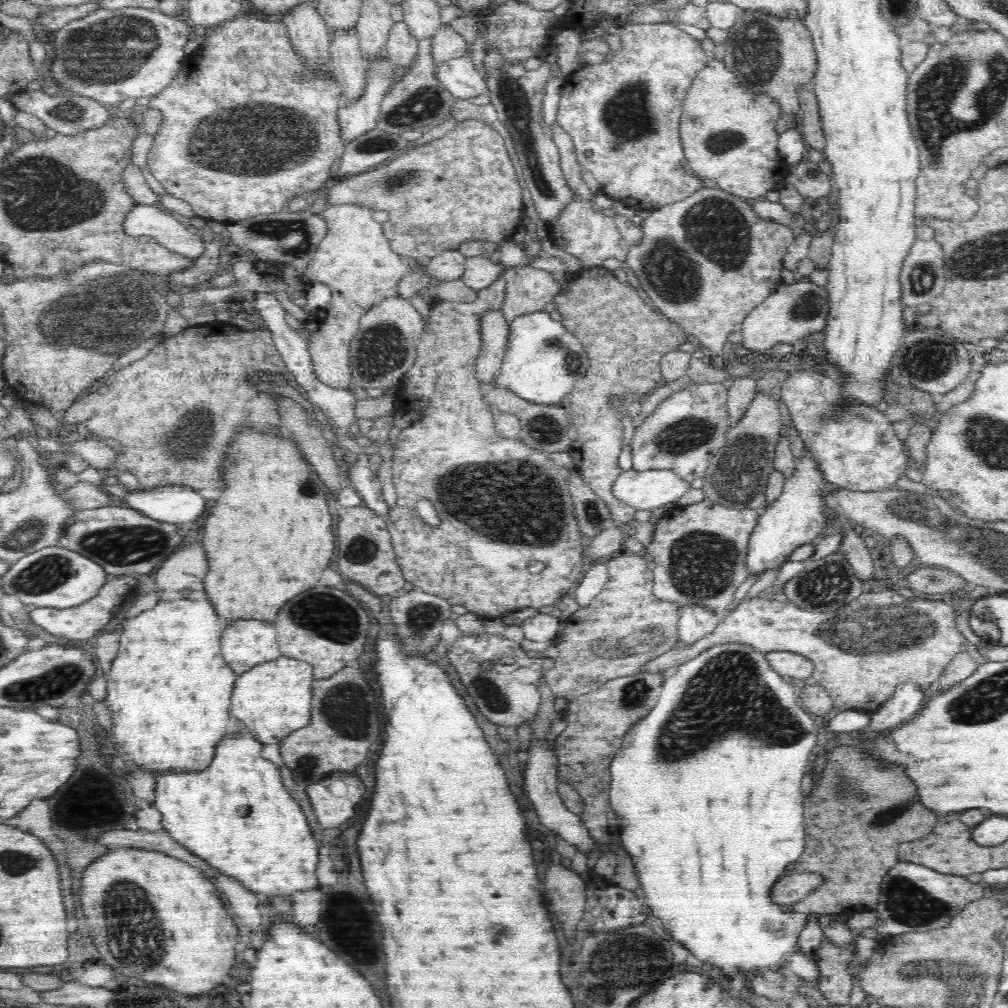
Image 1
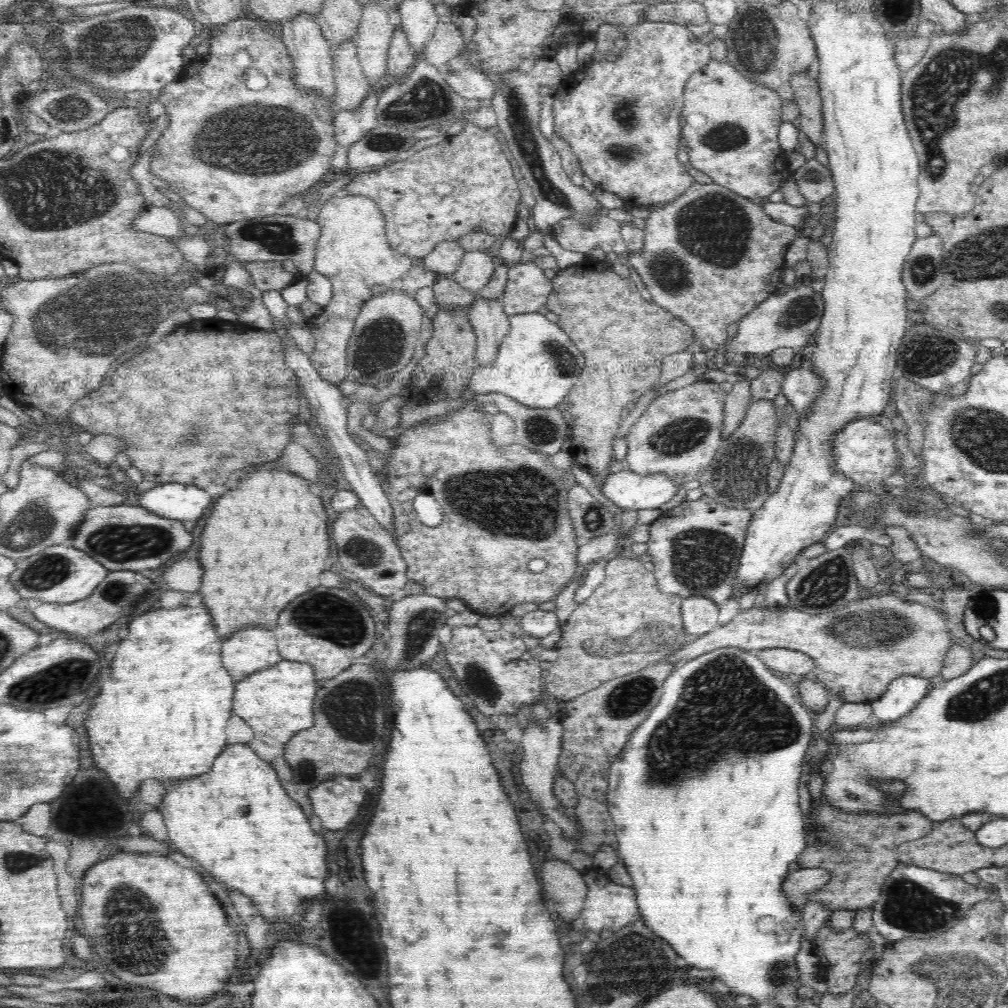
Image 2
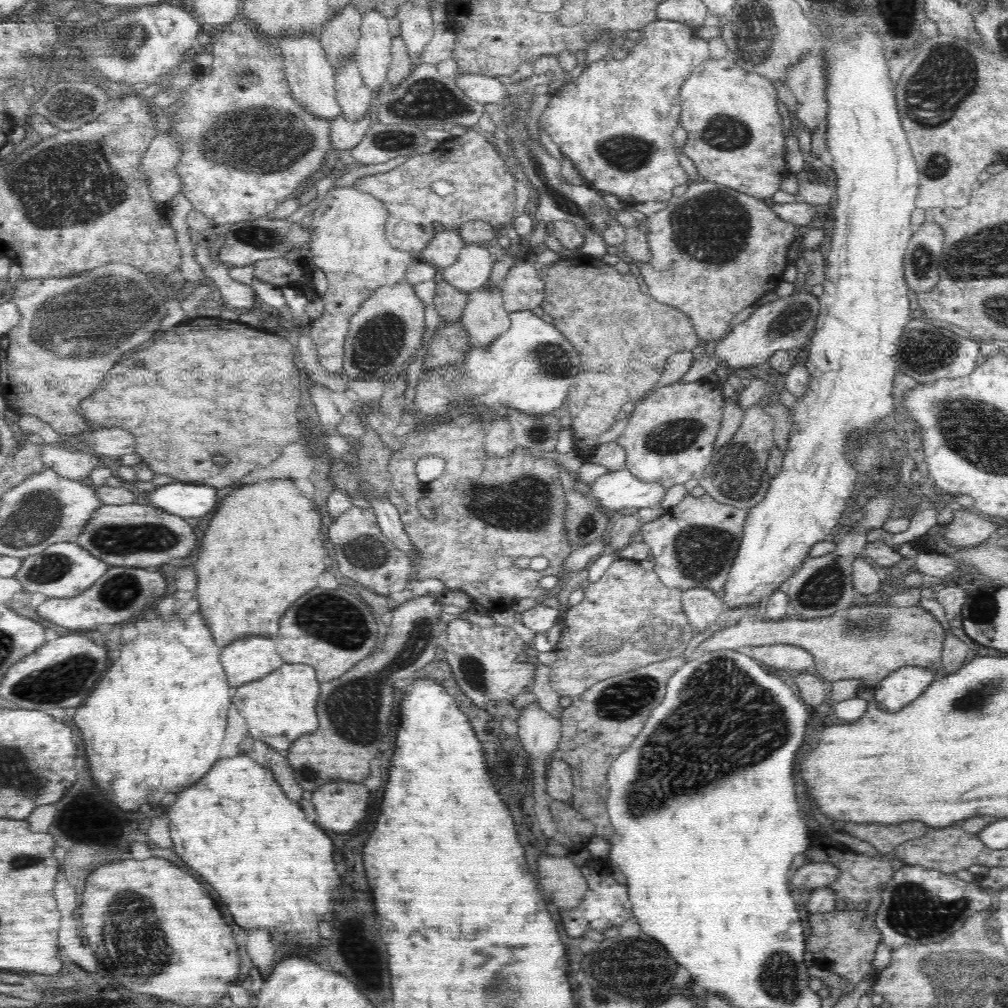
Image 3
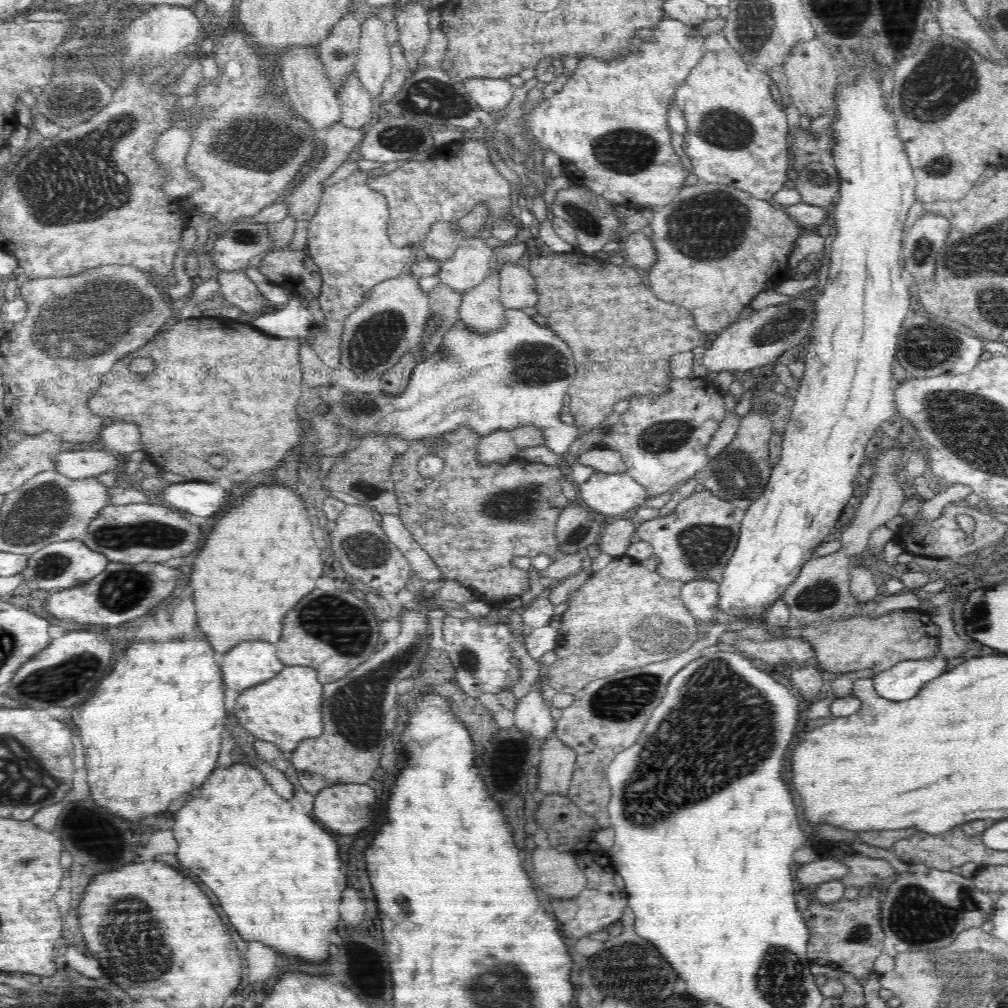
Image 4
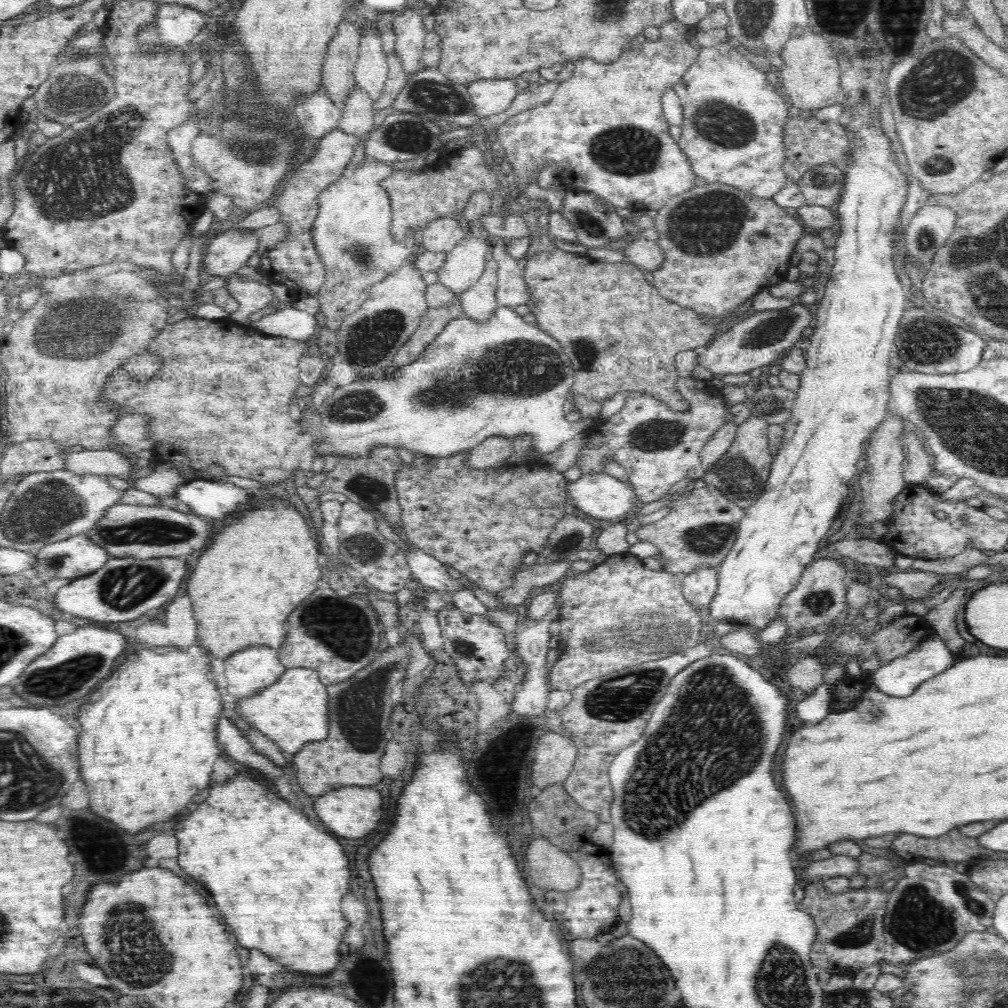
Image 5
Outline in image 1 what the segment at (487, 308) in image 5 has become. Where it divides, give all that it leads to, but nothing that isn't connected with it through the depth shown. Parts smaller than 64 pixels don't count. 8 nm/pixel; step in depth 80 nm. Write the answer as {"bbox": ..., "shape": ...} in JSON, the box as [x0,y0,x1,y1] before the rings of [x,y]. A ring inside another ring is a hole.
{"bbox":[475,310,511,385],"shape":[[[501,310],[484,312],[480,318],[482,342],[475,362],[475,371],[478,380],[484,385],[494,384],[500,374],[510,330],[511,327]]]}

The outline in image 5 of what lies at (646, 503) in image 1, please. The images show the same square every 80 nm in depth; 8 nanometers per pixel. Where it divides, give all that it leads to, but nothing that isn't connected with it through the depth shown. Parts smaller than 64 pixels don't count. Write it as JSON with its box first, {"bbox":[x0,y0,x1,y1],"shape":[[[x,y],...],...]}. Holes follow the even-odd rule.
{"bbox":[567,474,637,522],"shape":[[[587,474],[580,481],[568,482],[567,496],[578,514],[592,520],[617,522],[637,504],[635,489],[608,474]]]}

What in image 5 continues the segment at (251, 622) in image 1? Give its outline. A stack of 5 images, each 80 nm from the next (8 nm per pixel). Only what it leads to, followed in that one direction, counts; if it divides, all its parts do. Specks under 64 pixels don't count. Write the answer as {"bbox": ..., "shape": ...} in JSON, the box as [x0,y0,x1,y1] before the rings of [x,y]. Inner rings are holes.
{"bbox":[224,645,286,700],"shape":[[[262,645],[243,648],[224,660],[224,676],[228,680],[226,691],[238,700],[249,697],[276,682],[286,669],[279,661],[277,649]]]}

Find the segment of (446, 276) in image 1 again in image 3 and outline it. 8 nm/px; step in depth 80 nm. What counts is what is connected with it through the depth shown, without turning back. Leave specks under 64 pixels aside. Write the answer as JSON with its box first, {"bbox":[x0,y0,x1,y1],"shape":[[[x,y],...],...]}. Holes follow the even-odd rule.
{"bbox":[423,226,464,270],"shape":[[[437,226],[436,236],[428,242],[423,251],[424,263],[430,263],[440,270],[446,266],[452,266],[459,258],[464,248],[461,235],[453,230],[445,230],[445,226]]]}

